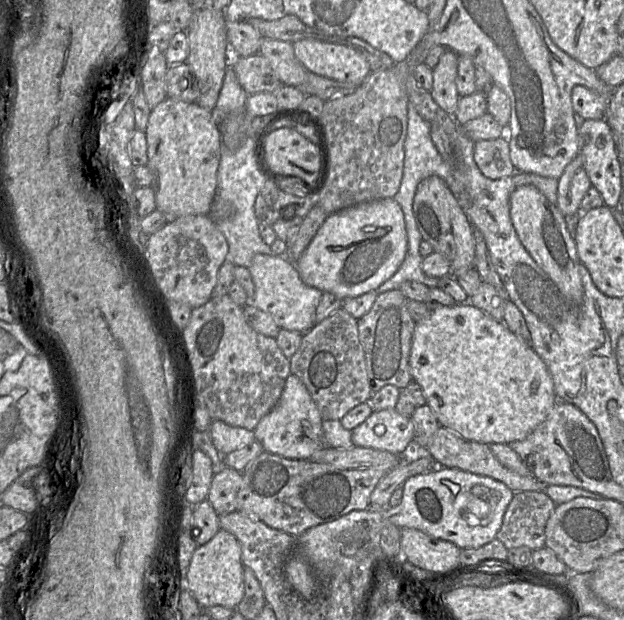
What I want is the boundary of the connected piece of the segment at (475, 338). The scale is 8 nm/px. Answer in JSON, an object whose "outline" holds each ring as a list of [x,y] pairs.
{"outline":[[[470,302],[456,303],[452,306],[443,306],[434,309],[426,319],[416,322],[411,342],[409,365],[413,380],[421,386],[427,402],[426,404],[431,408],[440,426],[471,441],[484,444],[510,444],[514,441],[523,440],[546,420],[558,401],[549,370],[532,346],[511,332],[503,321],[495,320],[481,309],[473,306]]]}

